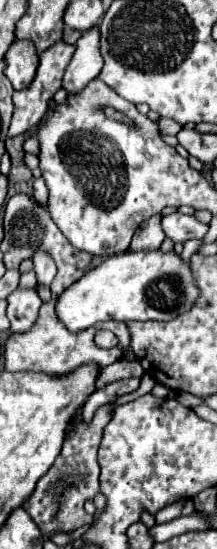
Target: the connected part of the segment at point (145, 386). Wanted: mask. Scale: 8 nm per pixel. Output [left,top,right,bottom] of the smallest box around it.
[116,374,156,404]

